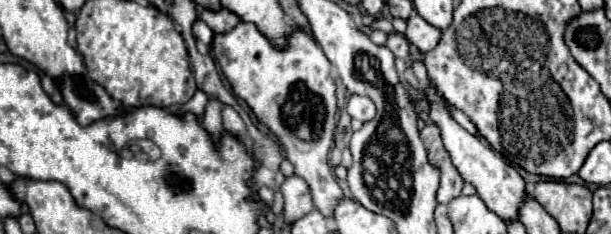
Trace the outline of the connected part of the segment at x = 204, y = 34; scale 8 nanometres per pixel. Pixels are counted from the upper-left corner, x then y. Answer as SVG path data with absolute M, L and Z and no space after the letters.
M198 20L198 22L194 22L194 36L200 40L200 42L204 42L204 44L212 44L212 38L214 38L214 32L202 22L202 20Z

